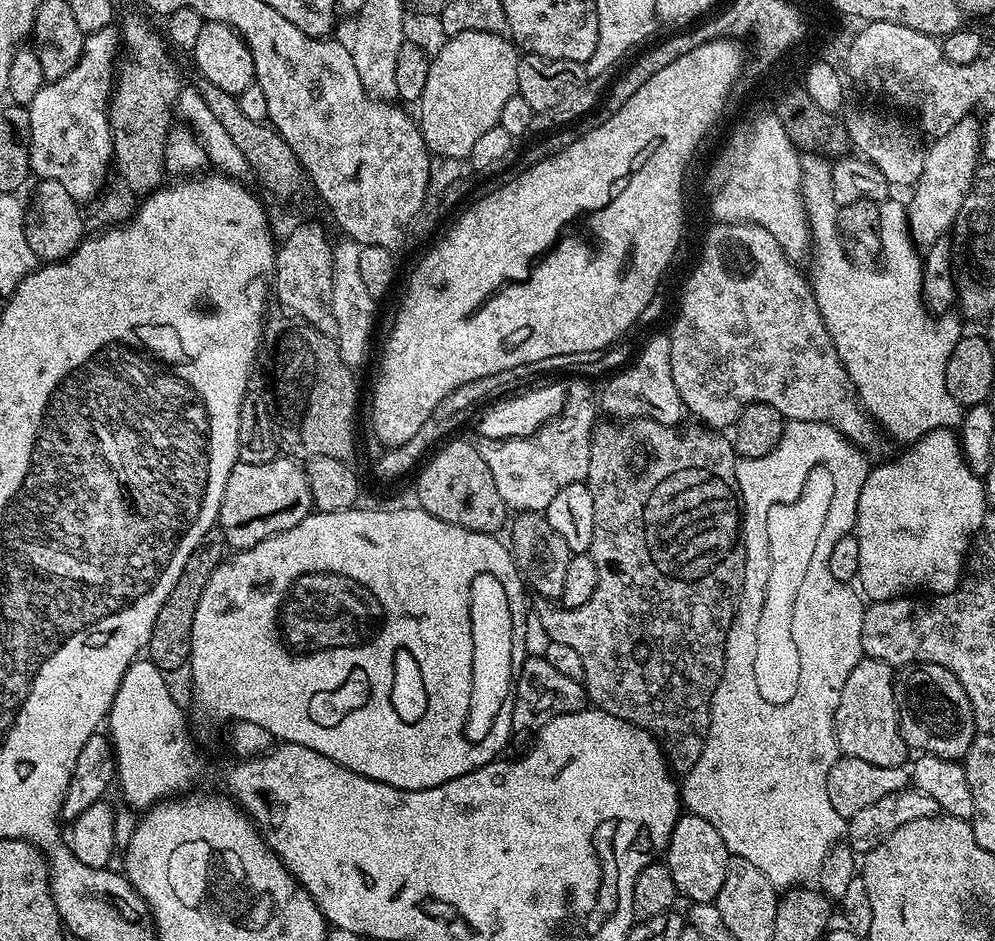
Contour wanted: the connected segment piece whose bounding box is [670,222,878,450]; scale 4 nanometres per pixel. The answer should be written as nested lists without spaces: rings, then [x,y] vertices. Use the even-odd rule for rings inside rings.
[[[716,222],[713,228],[704,236],[704,245],[700,248],[700,261],[692,268],[688,281],[684,284],[684,293],[680,296],[680,313],[670,329],[670,370],[674,370],[674,386],[678,386],[681,405],[693,412],[695,419],[701,425],[713,430],[728,430],[736,423],[742,410],[751,404],[774,406],[774,410],[782,413],[785,421],[801,420],[802,422],[818,422],[837,428],[846,439],[851,440],[857,448],[868,450],[876,440],[878,425],[864,410],[860,403],[860,395],[856,393],[850,374],[846,374],[846,366],[838,358],[838,350],[834,350],[834,342],[822,322],[822,314],[818,310],[816,295],[812,293],[812,285],[799,272],[797,265],[784,255],[783,250],[774,242],[774,234],[762,230],[757,224],[743,222]]]

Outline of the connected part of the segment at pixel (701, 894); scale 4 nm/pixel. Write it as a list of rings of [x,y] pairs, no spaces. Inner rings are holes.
[[[691,814],[681,815],[670,834],[666,863],[670,870],[670,878],[674,878],[676,891],[683,899],[685,896],[692,904],[716,901],[722,890],[722,882],[726,882],[729,859],[726,842],[722,842],[718,830],[714,830],[714,826],[706,822],[706,818],[698,818]]]

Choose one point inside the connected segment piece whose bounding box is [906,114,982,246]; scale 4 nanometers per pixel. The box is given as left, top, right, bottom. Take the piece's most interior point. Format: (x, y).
(950, 163)

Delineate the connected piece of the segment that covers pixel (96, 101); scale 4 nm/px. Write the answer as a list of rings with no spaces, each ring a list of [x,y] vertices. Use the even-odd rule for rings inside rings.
[[[115,27],[87,33],[82,46],[82,58],[78,66],[66,74],[66,78],[49,80],[38,90],[34,102],[27,105],[30,118],[28,140],[28,167],[33,177],[58,182],[77,202],[91,202],[100,196],[108,176],[108,163],[112,160],[112,127],[109,119],[108,101],[118,72],[118,57],[122,52],[122,37]]]

